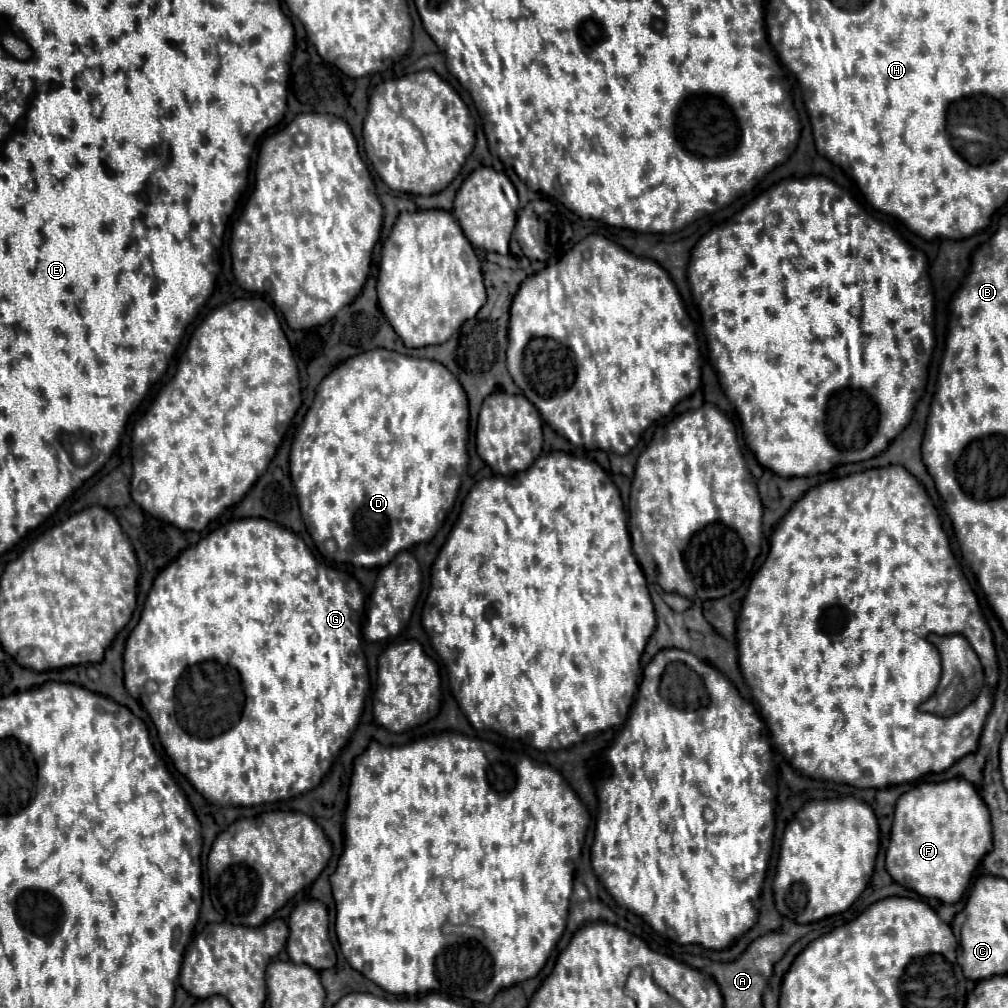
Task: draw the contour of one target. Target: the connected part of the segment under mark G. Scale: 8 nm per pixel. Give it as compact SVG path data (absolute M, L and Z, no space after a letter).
M259 517L237 519L211 531L197 545L185 549L155 577L153 587L143 605L141 619L125 643L123 653L125 687L135 699L141 701L141 705L151 715L159 731L159 739L167 755L175 761L177 771L183 773L207 801L221 807L223 805L251 807L291 799L305 791L311 791L321 783L323 775L329 771L333 759L347 743L361 715L369 679L365 655L361 651L361 625L357 621L357 617L363 615L363 611L365 611L365 597L361 593L361 585L357 583L357 579L347 577L345 573L339 573L335 567L317 561L311 549L303 543L303 539L295 535L291 529Z

